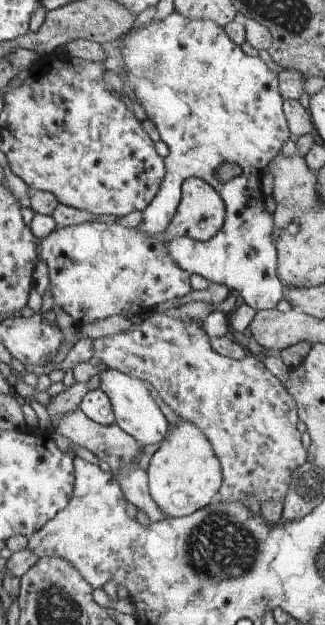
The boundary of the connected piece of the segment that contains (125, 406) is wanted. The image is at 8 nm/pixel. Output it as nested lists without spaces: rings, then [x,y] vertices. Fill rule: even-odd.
[[[102,367],[99,374],[99,390],[103,390],[111,400],[111,406],[115,412],[115,425],[121,426],[128,434],[131,434],[141,446],[151,446],[166,440],[170,432],[170,424],[165,414],[161,412],[159,404],[155,402],[149,386],[142,379],[131,377],[116,369]]]

